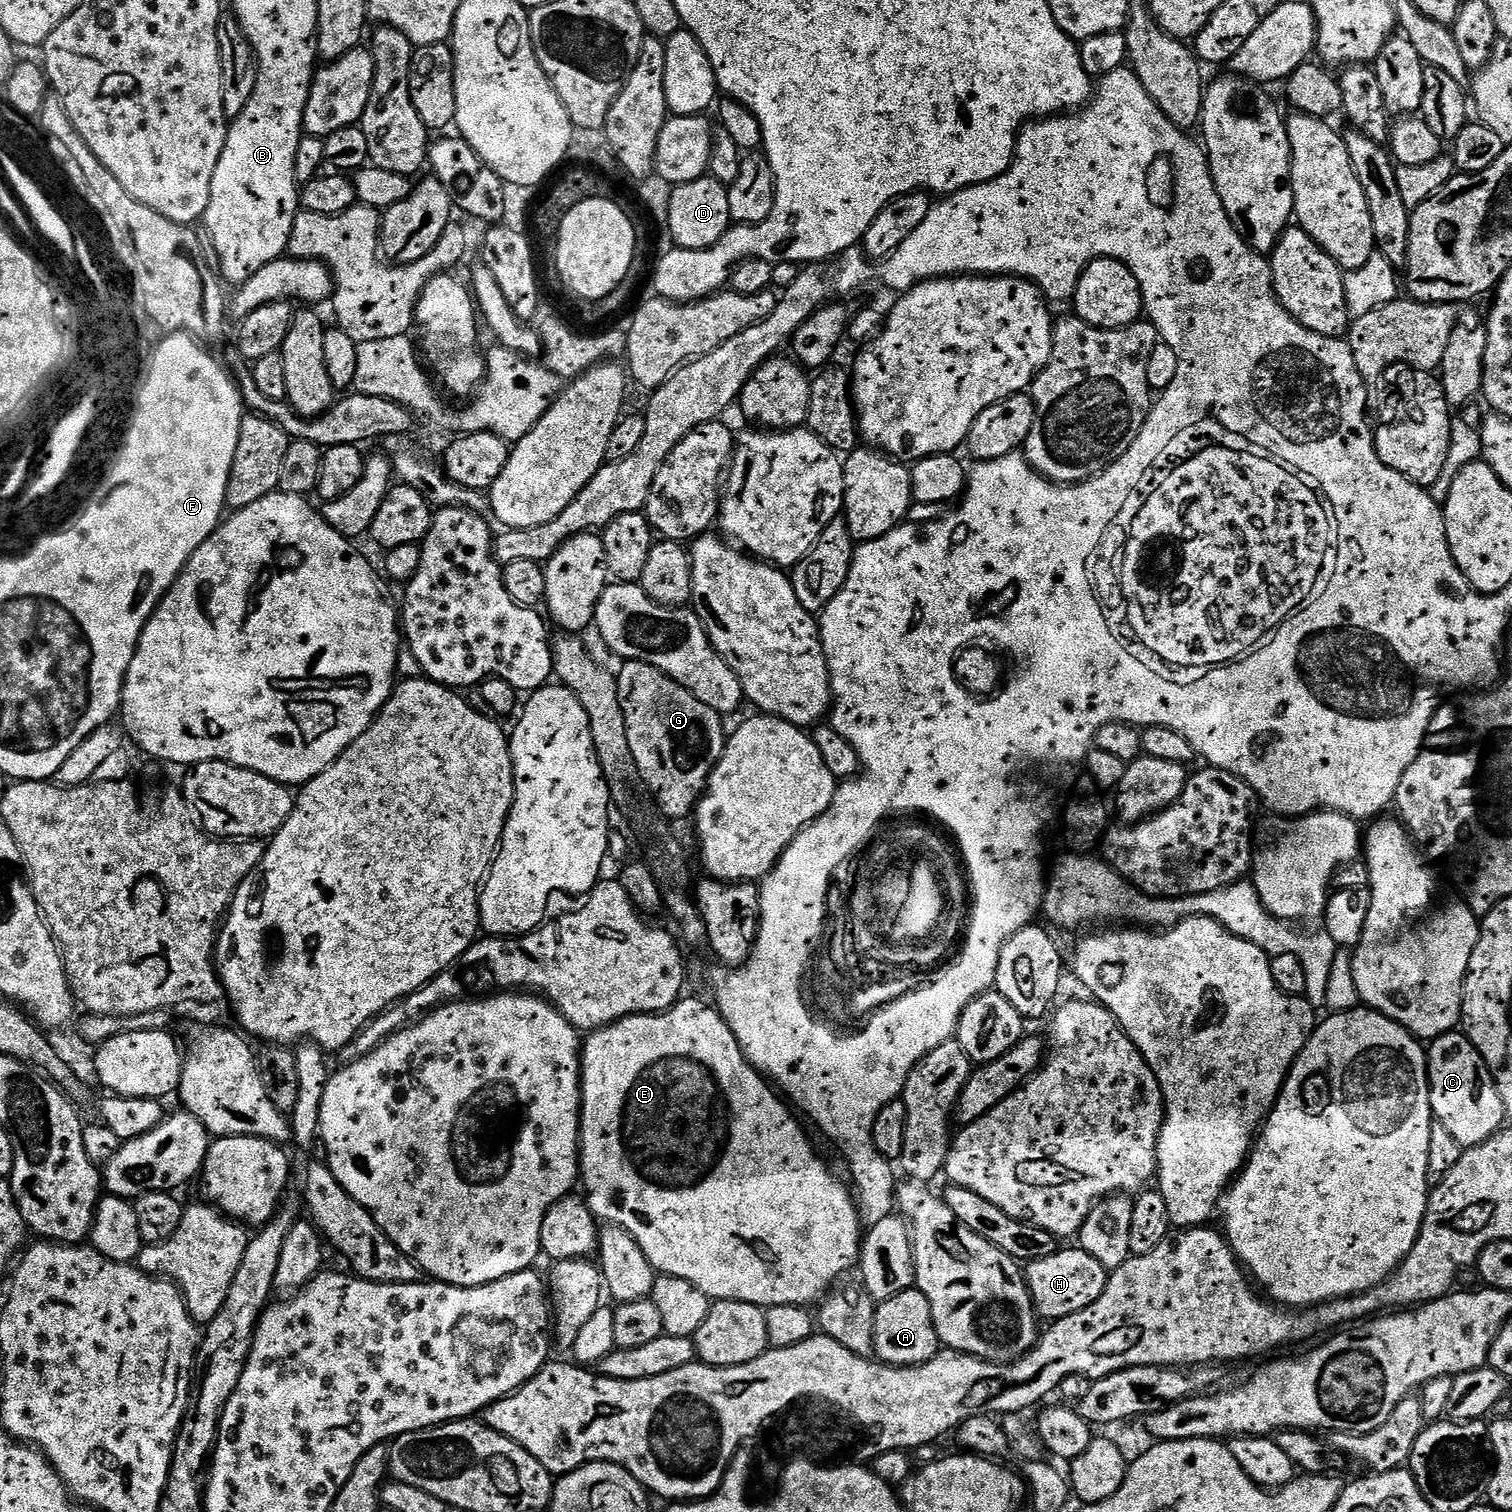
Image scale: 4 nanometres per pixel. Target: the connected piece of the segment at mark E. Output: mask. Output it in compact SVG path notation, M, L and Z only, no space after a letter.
M686 1000L659 1014L627 1016L625 1020L617 1020L607 1028L591 1033L583 1041L580 1176L582 1188L584 1184L588 1191L586 1203L597 1221L625 1228L638 1242L638 1246L642 1246L642 1254L646 1254L657 1273L686 1278L686 1282L698 1286L698 1290L702 1290L702 1294L713 1301L737 1300L756 1304L765 1310L787 1304L812 1306L843 1272L851 1268L853 1271L857 1267L862 1243L862 1221L857 1201L850 1188L848 1193L847 1186L812 1149L803 1126L792 1117L793 1109L777 1095L773 1085L752 1067L738 1046L730 1026L715 1007L708 1005L707 1008L704 1004Z

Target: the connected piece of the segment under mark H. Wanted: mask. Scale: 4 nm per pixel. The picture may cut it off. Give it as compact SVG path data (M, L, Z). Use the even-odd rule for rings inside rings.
M1078 1246L1072 1248L1061 1247L1049 1256L1035 1257L1027 1265L1026 1279L1028 1289L1032 1295L1032 1304L1041 1317L1048 1322L1055 1322L1063 1316L1074 1314L1078 1310L1086 1310L1106 1290L1110 1272L1090 1254L1084 1252Z

